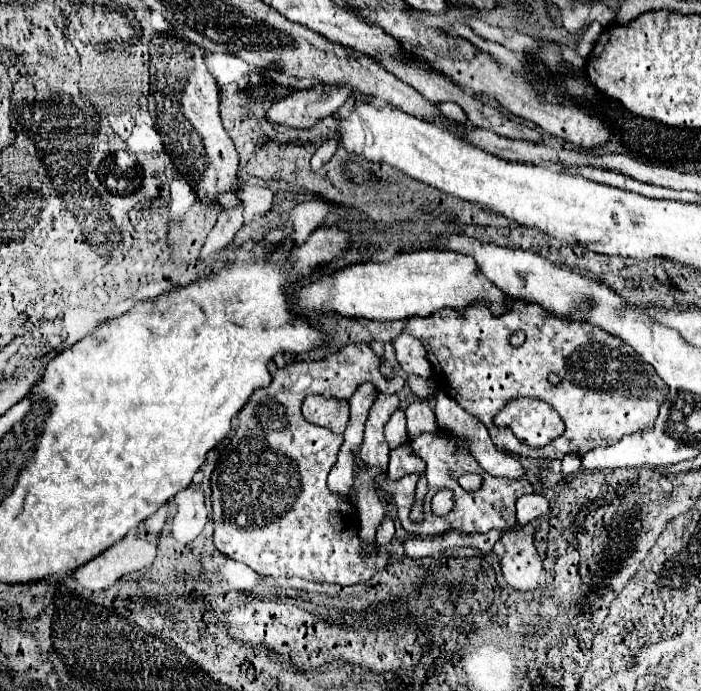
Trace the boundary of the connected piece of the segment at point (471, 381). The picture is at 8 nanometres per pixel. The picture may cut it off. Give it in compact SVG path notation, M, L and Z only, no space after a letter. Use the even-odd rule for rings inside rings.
M511 299L509 311L505 311L499 317L493 317L487 301L475 301L463 313L457 313L455 309L443 309L429 317L411 317L405 331L425 345L433 371L435 363L439 363L439 387L451 399L455 399L467 413L475 415L489 429L489 435L495 441L495 445L499 449L507 449L509 453L549 459L563 459L563 455L569 453L583 457L583 453L595 447L607 447L639 429L651 429L659 413L659 407L667 399L667 389L663 387L661 379L657 379L651 373L649 365L643 365L639 355L629 345L621 343L617 337L611 337L601 329L595 329L593 325L561 321L551 315L543 315L543 309L535 303L527 305L523 301ZM515 331L525 333L527 341L521 347L511 347L509 343L509 337ZM515 397L533 397L549 403L565 423L563 435L559 435L545 447L529 447L517 441L517 437L509 428L498 429L491 423L491 419Z

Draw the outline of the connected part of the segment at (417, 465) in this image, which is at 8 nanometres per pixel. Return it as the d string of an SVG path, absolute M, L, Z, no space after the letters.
M405 445L397 447L391 451L391 459L389 459L389 475L393 479L405 477L409 473L423 473L425 465L423 461L419 461L419 457L411 455L411 449L407 449Z

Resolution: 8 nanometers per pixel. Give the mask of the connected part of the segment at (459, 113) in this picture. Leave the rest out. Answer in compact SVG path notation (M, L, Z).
M444 102L439 105L439 109L443 115L449 117L449 119L457 119L459 123L463 124L467 122L467 117L464 111L455 103Z

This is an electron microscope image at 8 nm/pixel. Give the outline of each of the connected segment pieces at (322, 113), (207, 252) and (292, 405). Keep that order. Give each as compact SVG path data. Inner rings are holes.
M315 85L313 89L297 91L293 95L279 99L277 103L273 103L273 107L267 111L265 119L273 125L285 125L285 127L295 127L295 129L311 129L319 119L333 115L349 97L351 97L351 89L347 85L343 89L331 87L331 91L329 91L327 85Z
M237 205L233 209L227 209L227 211L221 211L219 213L219 219L217 219L213 231L207 235L207 239L205 239L203 247L201 247L199 261L205 261L205 259L215 257L219 251L223 251L233 241L235 233L243 225L241 211L243 211L243 205Z
M347 343L325 359L287 363L271 377L271 385L257 389L239 411L237 431L213 469L213 543L223 555L245 563L263 577L301 577L315 583L337 583L341 587L367 583L377 571L387 565L387 553L375 551L369 559L361 559L357 511L353 511L351 503L347 501L335 501L335 497L331 497L331 491L327 489L327 475L337 461L343 437L303 419L301 403L309 393L351 399L359 383L365 381L371 381L379 391L387 393L387 379L379 373L379 357L365 343Z

